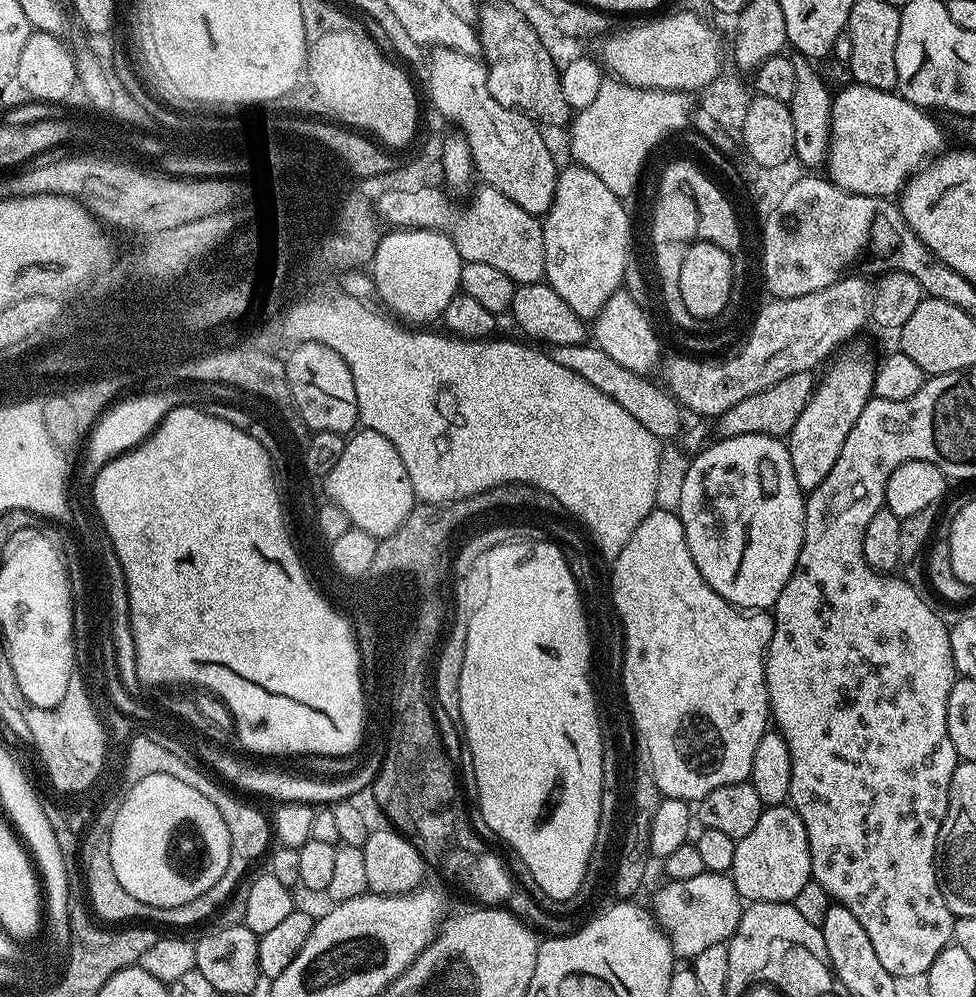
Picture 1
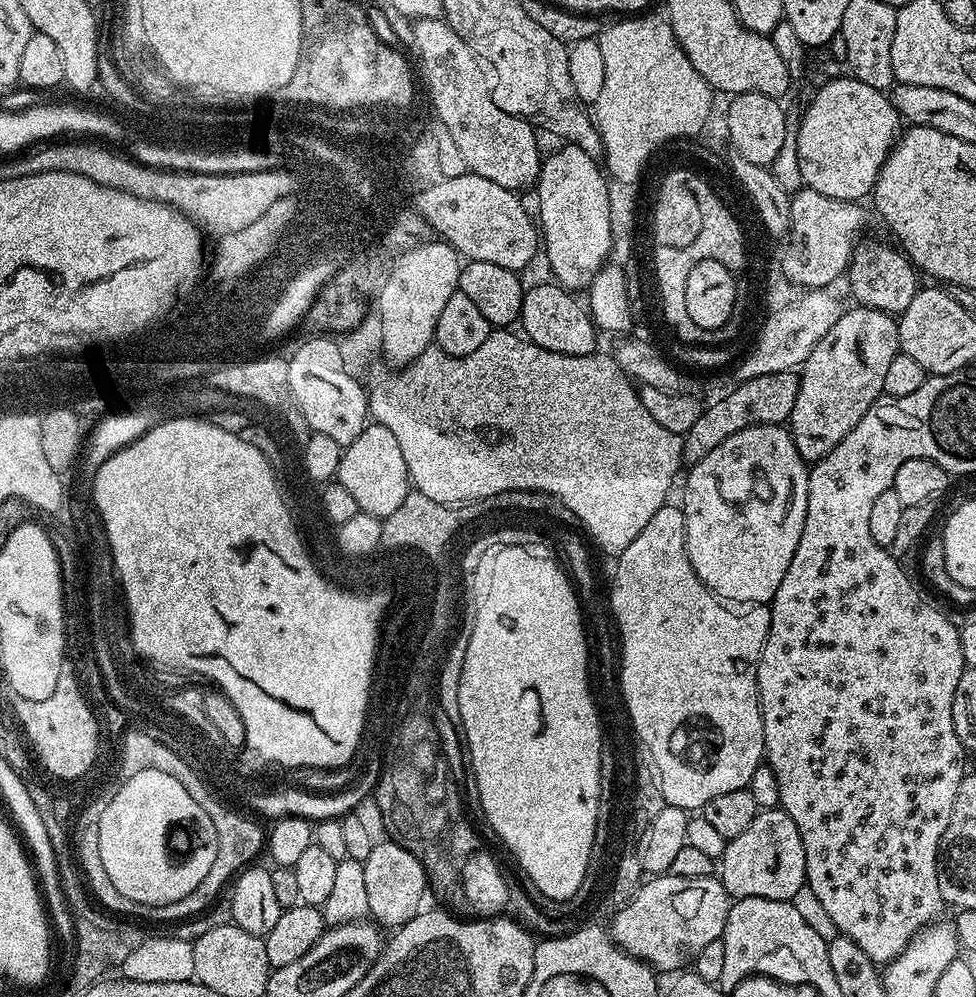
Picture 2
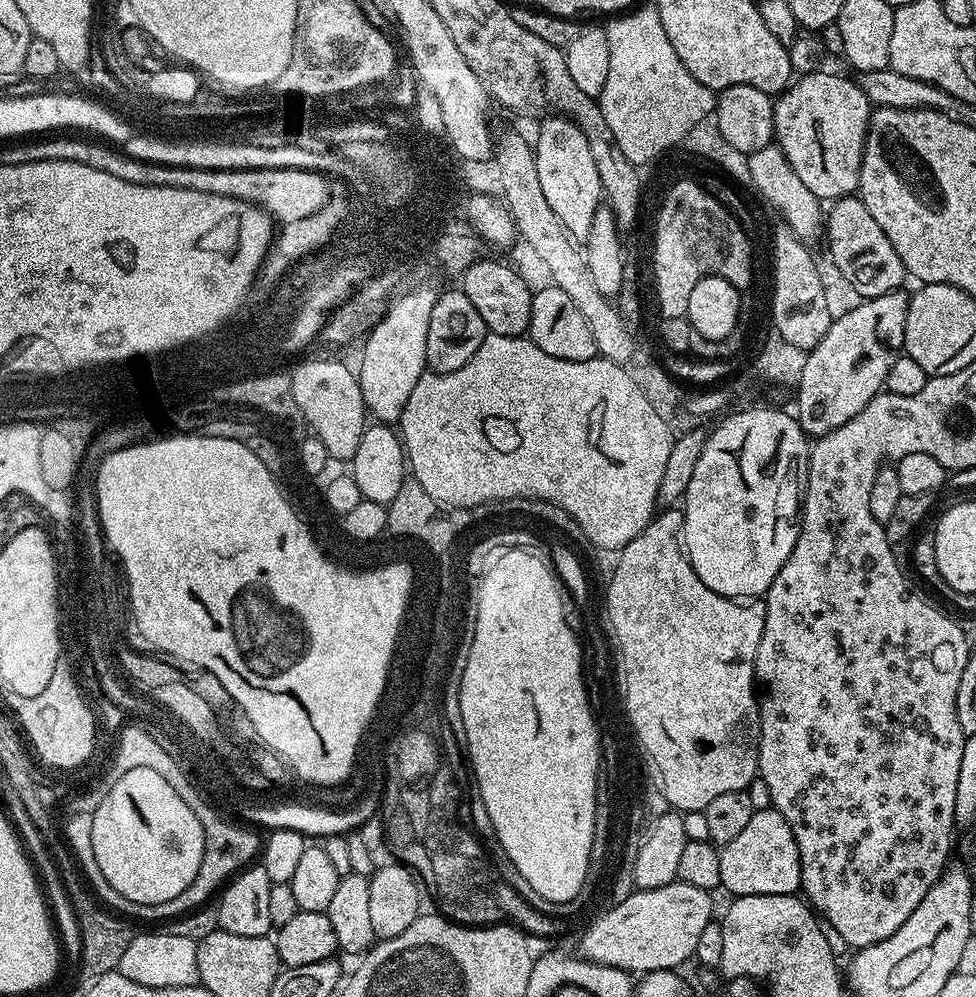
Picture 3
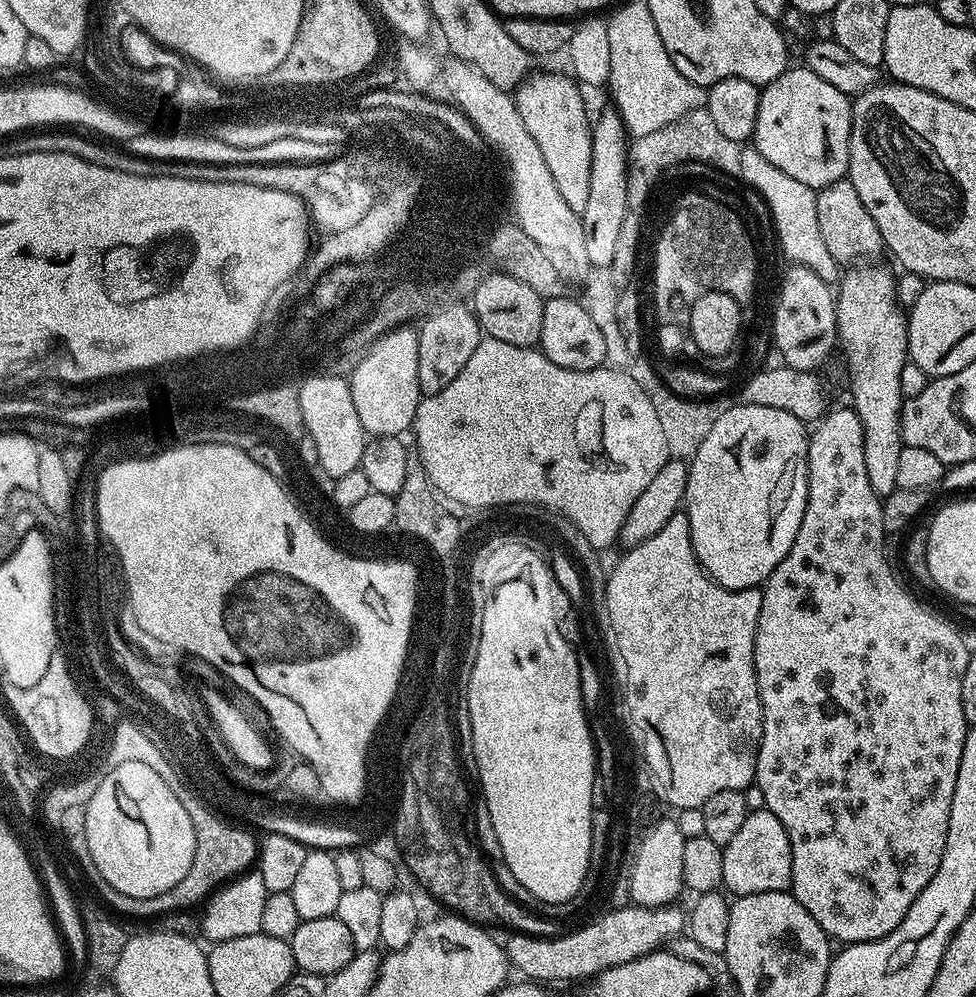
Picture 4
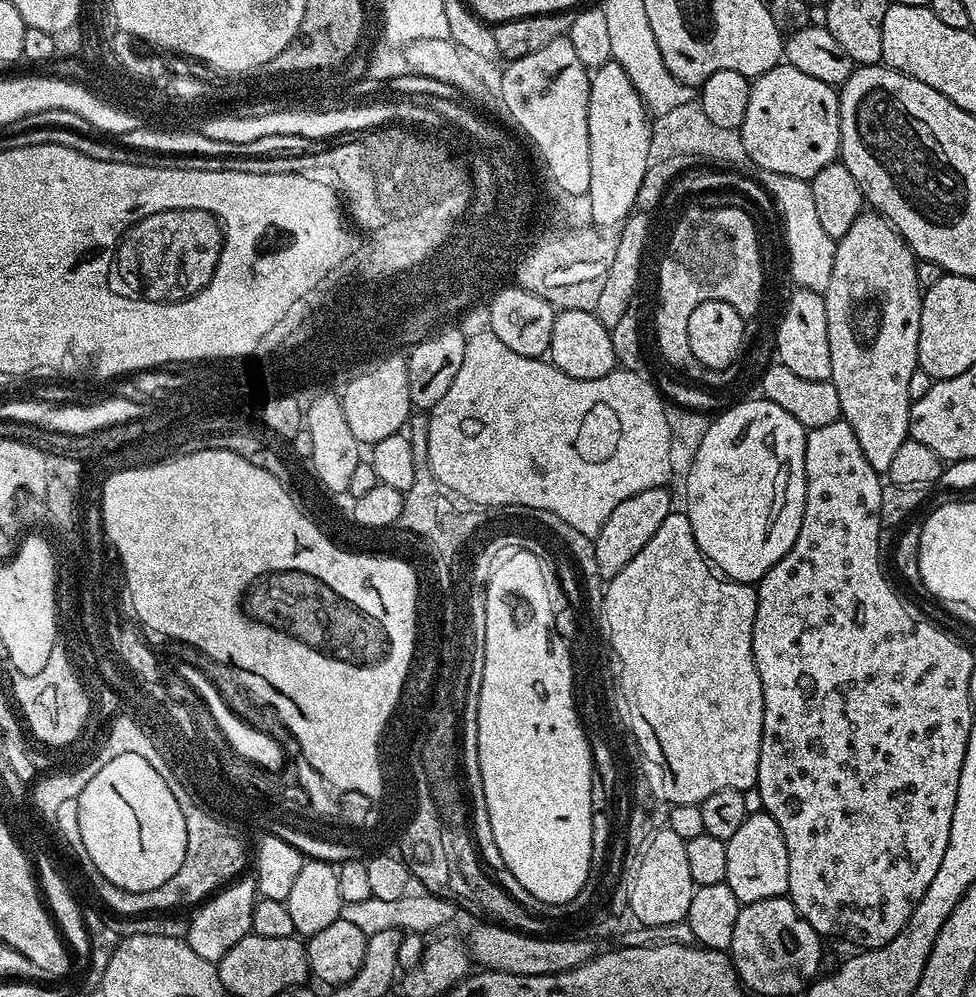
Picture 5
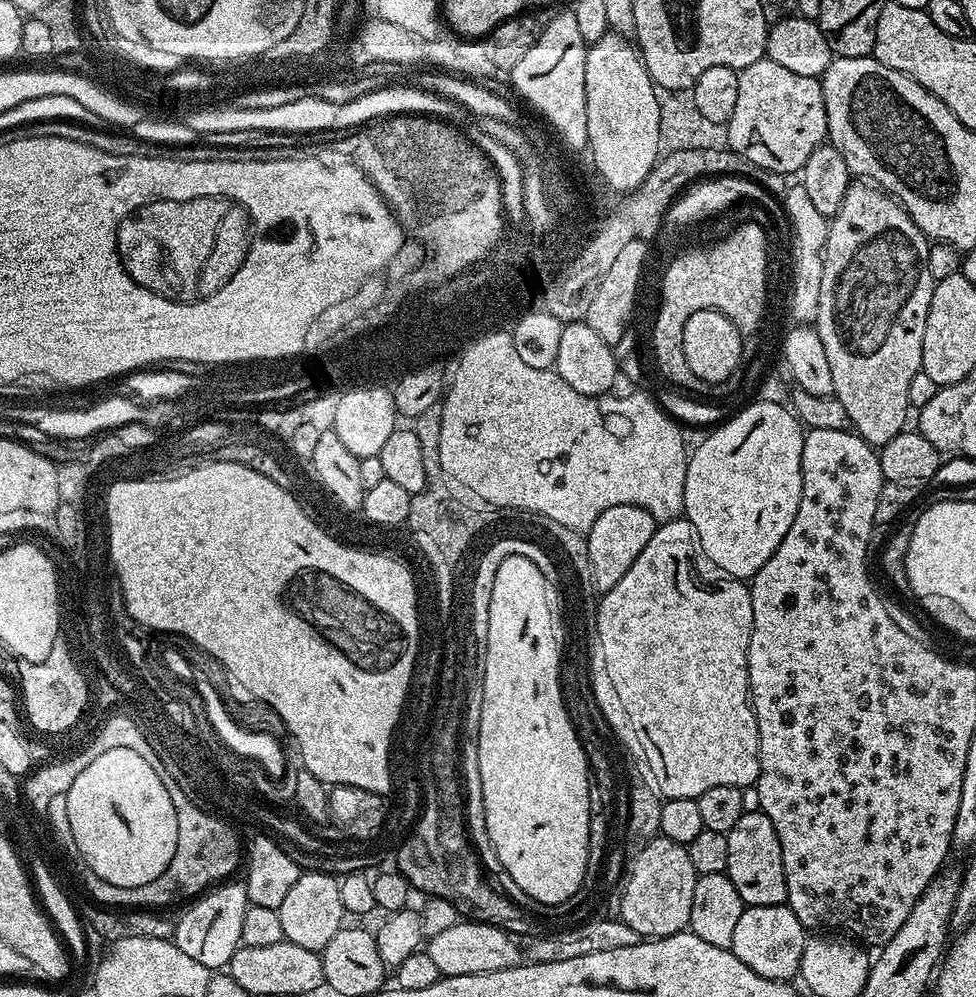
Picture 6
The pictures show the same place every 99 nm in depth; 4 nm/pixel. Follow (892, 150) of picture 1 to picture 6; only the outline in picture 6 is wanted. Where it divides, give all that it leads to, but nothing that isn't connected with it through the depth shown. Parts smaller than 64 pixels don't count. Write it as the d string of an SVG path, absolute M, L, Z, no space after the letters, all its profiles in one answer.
M767 58L739 69L738 99L734 105L734 114L728 119L728 145L731 151L746 158L754 166L766 169L767 172L781 174L799 173L806 158L814 154L819 144L828 140L828 123L826 122L826 102L822 98L822 86L814 76L794 74L786 66Z

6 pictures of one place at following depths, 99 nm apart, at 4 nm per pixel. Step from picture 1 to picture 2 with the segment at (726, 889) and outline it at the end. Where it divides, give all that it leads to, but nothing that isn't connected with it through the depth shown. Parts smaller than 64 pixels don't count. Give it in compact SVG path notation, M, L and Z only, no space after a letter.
M656 874L645 879L627 903L616 908L610 920L612 921L610 935L618 947L643 960L644 963L651 964L653 969L661 973L662 971L675 973L677 970L687 969L695 961L696 956L702 954L704 947L723 937L726 918L733 903L733 897L728 895L724 884L715 875L678 878L671 874Z

